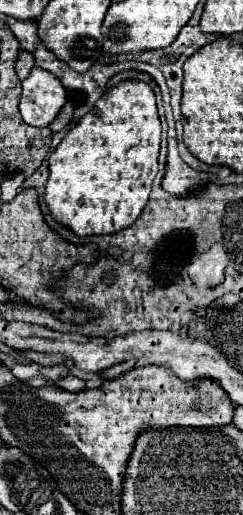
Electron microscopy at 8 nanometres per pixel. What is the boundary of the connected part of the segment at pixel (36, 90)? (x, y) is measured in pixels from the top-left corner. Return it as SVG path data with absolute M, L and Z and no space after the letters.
M33 68L23 80L21 116L31 126L49 126L67 102L65 86L47 70Z

